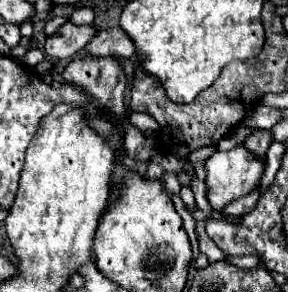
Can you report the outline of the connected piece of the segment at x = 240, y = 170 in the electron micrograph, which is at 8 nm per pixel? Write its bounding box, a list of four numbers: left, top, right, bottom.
[206,145,264,211]

